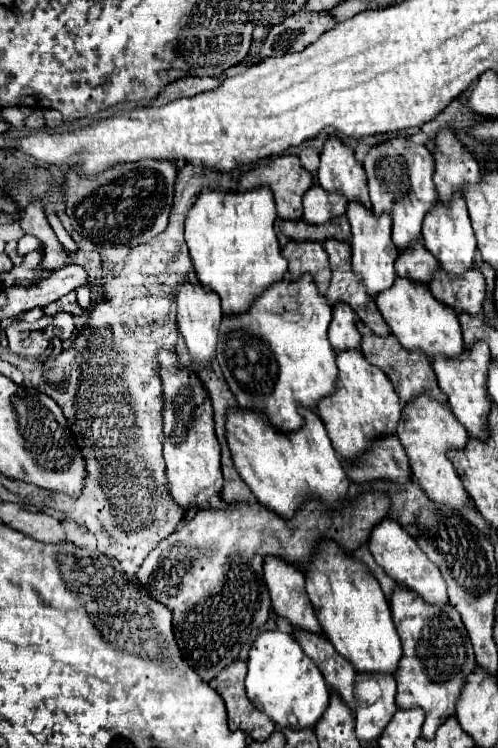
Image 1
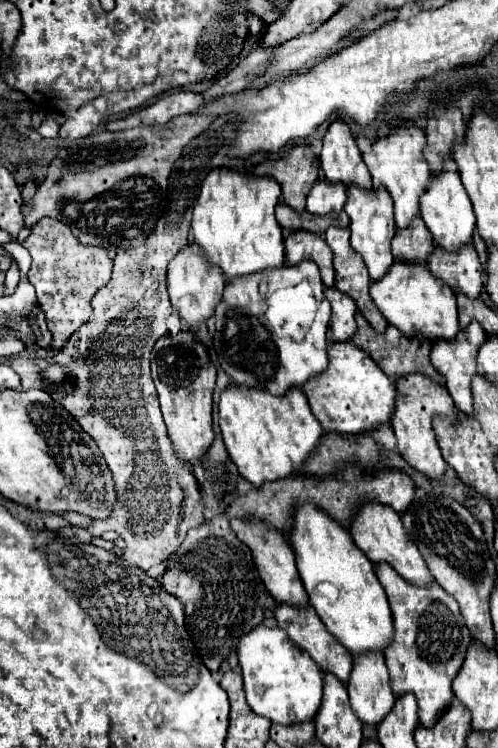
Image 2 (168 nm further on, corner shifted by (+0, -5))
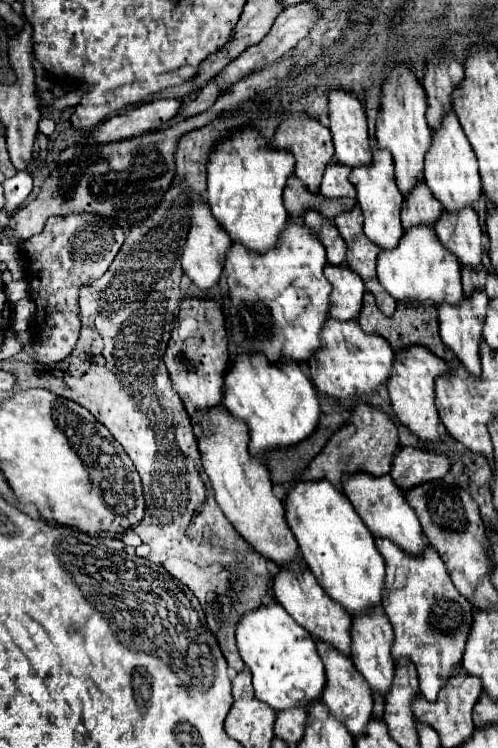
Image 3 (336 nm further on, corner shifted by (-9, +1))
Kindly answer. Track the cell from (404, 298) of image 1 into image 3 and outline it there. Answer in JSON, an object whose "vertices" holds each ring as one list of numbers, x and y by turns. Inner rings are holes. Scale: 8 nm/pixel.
{"vertices":[[411,228,411,232,403,234,403,240,399,242,399,248,393,248,391,252,381,252,377,258,377,278,381,286,399,302,425,302,433,300,435,304,447,302,447,304,459,304,463,300,461,290,461,266,443,244,439,244,439,238,435,236,433,228]]}

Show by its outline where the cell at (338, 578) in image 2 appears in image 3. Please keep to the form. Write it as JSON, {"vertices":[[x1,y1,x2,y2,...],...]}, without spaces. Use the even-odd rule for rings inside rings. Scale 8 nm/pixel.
{"vertices":[[319,480,315,484,295,484,295,488,287,492,283,504,285,520,299,544,301,556,323,590,349,614,359,614,381,604,385,588,383,556,345,494,333,484,327,484,327,480]]}

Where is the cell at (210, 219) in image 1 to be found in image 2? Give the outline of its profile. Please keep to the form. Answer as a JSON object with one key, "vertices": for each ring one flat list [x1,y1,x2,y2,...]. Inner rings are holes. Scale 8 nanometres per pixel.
{"vertices":[[216,168,206,176,200,188,200,196,194,204,192,214,192,238,200,246,204,260,210,266,216,266,222,270,226,280,234,280,240,276,250,276,262,270,280,268,284,264,284,238,282,228,278,226,274,218,274,208,280,198,280,186,274,182,274,178,252,178,252,176,240,176,238,172,232,172,228,168]]}

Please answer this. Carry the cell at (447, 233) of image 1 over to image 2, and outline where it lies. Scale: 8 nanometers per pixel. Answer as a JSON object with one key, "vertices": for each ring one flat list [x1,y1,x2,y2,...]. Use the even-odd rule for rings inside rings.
{"vertices":[[454,160,446,162,446,170,440,176,432,176,426,192,420,198,420,216,426,224,426,228,430,230,434,244,448,250,448,252,456,252,462,246,466,246,468,242,472,242,472,234,474,234,474,212,470,206,470,198,458,178,458,168,454,164]]}

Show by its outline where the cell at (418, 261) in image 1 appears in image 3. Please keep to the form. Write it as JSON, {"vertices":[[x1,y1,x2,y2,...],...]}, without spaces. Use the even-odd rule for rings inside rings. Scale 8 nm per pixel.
{"vertices":[[421,180,419,188,415,188,415,192,411,192,411,196,405,196,403,200,401,222,405,230,419,224,433,226,441,216,441,212,443,212,443,206,439,204,439,200,435,200,435,196,431,196,429,188]]}

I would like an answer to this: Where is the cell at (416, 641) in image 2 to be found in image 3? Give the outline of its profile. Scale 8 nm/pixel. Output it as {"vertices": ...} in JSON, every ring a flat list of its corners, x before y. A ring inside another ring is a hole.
{"vertices":[[375,538,375,544,385,558,387,568,383,608,391,620,395,634,391,646,393,658,399,660,407,656,417,666,421,694,429,702,435,702,437,692,461,662,473,622,473,606,453,586,449,572,435,548,425,546,425,550,415,556,403,552,391,540]]}

